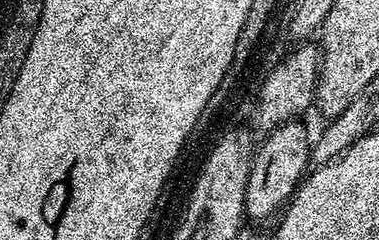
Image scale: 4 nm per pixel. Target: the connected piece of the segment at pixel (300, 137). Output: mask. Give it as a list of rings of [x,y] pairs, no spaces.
[[[301,121],[284,122],[265,135],[262,147],[257,147],[250,164],[250,179],[246,185],[245,217],[262,222],[277,215],[294,197],[308,167],[311,165],[312,134],[302,127]]]

